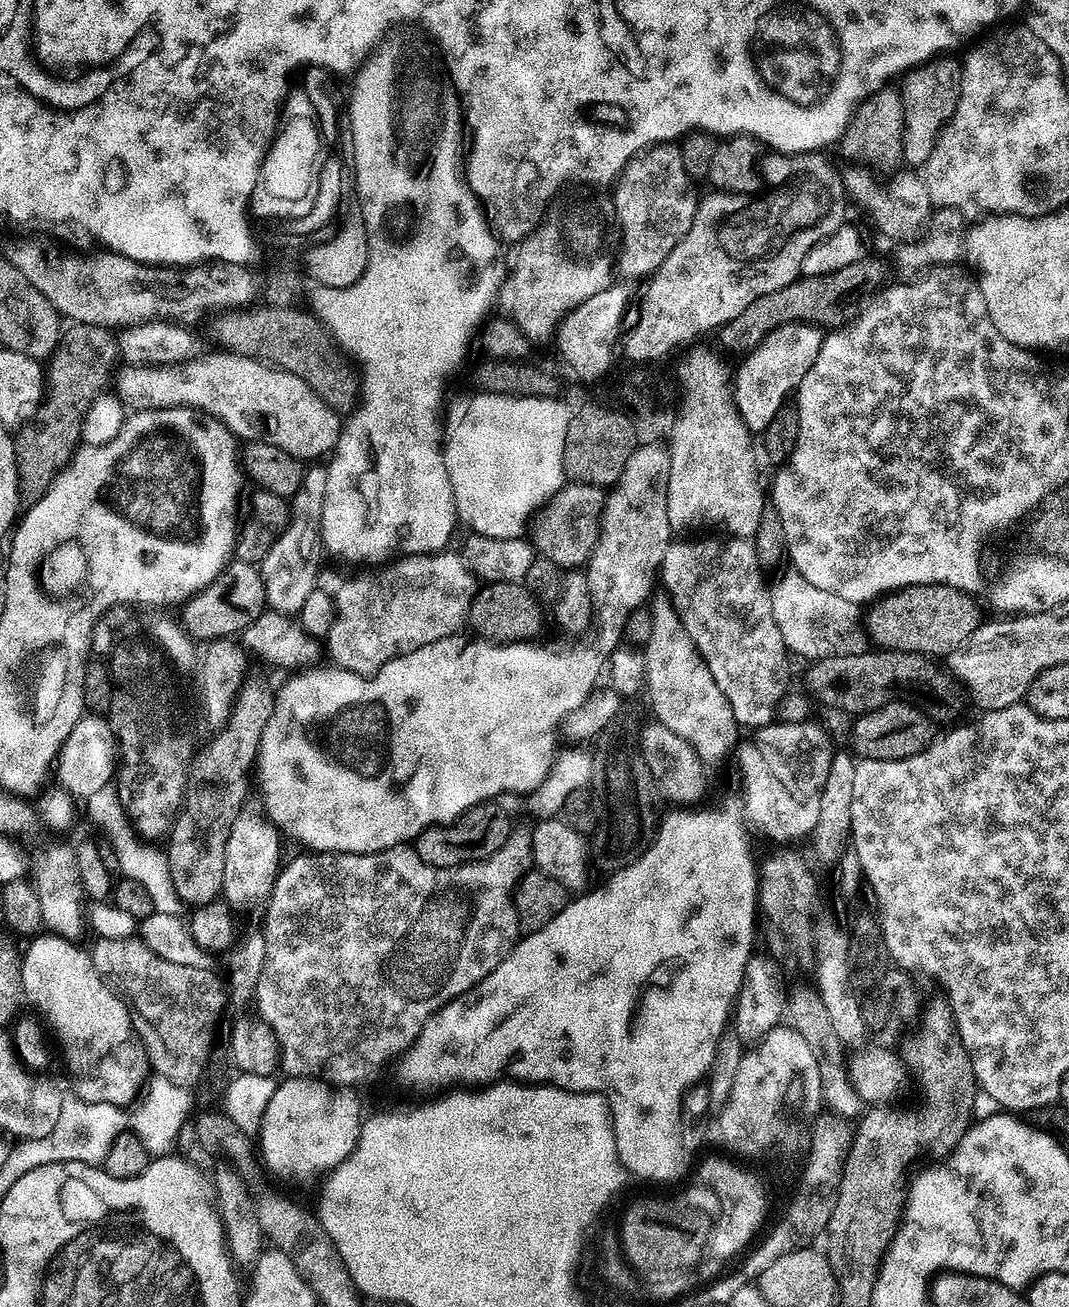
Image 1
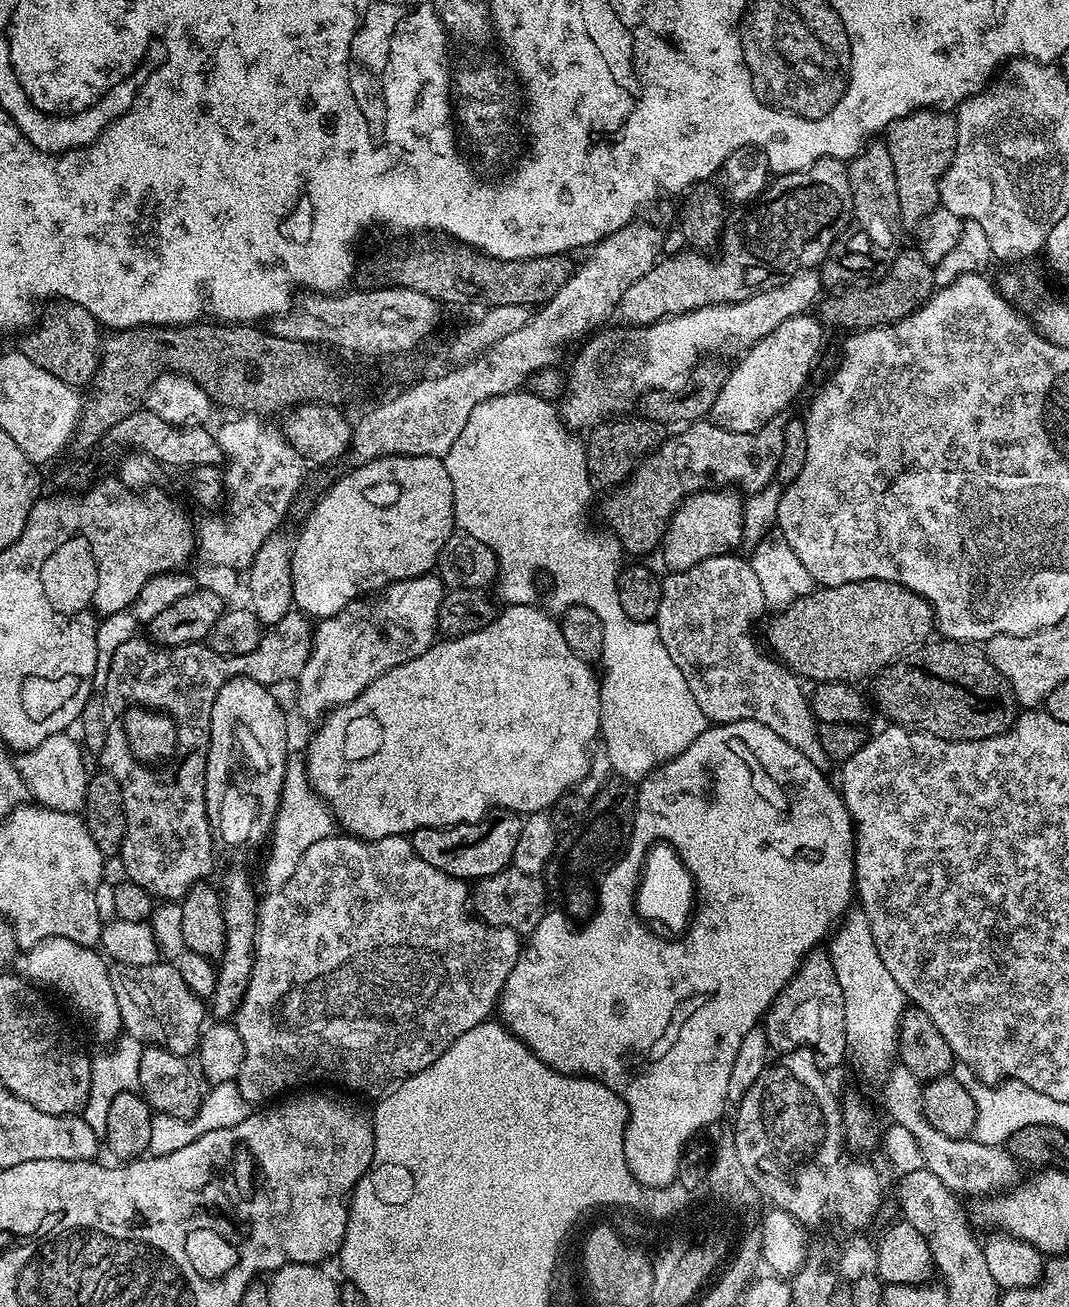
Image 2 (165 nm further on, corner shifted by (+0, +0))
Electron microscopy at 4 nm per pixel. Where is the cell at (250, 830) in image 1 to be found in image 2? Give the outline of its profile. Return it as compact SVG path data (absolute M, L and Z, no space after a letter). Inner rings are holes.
M240 868L228 871L222 886L224 948L216 968L215 990L210 997L210 1012L211 1015L213 1012L215 1019L228 1020L235 1015L236 1008L240 1005L245 994L246 986L249 984L249 976L253 970L258 898L253 881L251 884L247 872Z

